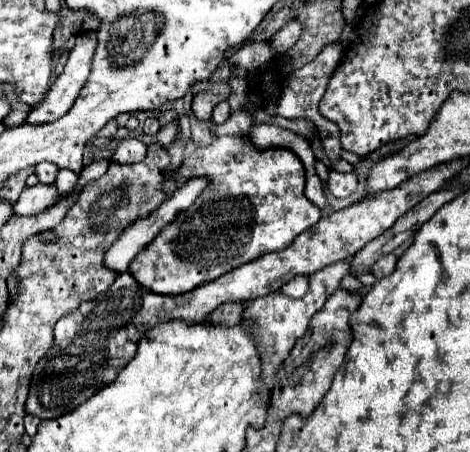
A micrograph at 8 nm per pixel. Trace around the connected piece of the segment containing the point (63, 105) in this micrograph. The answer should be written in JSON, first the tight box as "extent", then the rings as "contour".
{"extent":[27,31,96,125],"contour":[[[88,31],[76,37],[74,49],[68,55],[64,71],[52,83],[46,97],[30,111],[27,122],[34,125],[50,123],[60,119],[74,105],[92,65],[96,49],[96,33]]]}

